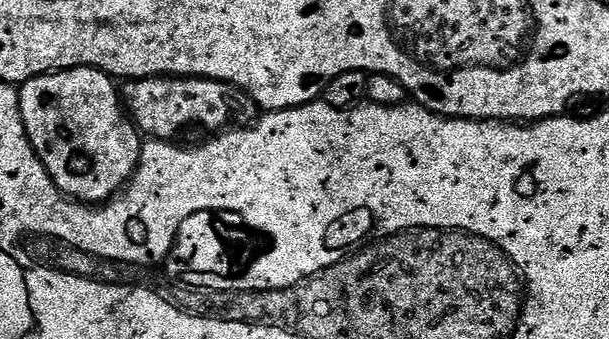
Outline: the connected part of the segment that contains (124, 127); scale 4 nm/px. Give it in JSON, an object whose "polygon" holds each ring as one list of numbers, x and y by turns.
{"polygon":[[83,67,45,73,20,86,18,102,28,139,58,190,75,201,109,201,138,169,144,141,113,84,99,69]]}

